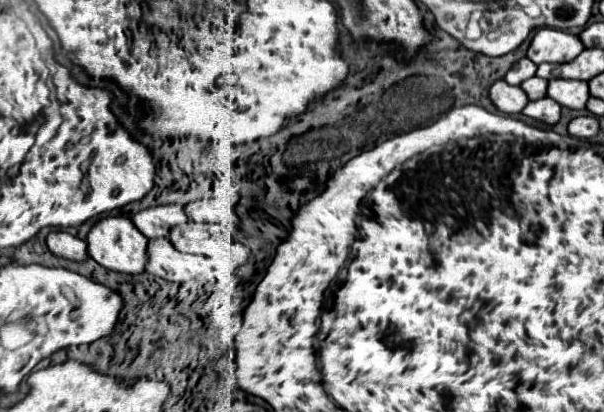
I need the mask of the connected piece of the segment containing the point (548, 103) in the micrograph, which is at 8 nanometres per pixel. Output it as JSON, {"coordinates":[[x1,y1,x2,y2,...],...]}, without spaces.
{"coordinates":[[541,98,535,102,529,102,523,110,525,116,535,118,535,120,543,120,547,124,557,124,559,122,559,114,561,114,561,106,553,100,553,98]]}

